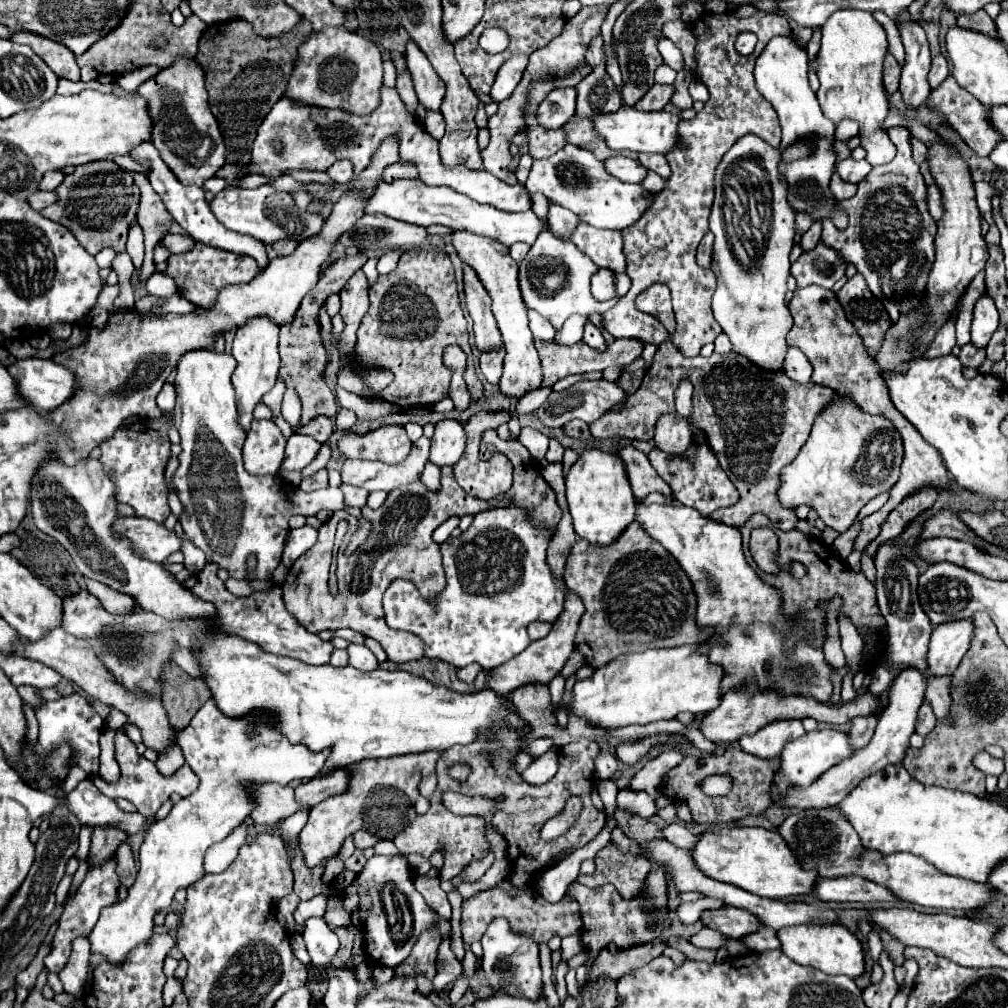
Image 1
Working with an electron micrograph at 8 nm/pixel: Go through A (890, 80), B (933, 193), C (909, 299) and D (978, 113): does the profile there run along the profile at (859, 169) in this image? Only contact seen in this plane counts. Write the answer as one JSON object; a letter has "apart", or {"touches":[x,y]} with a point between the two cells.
{"A":"apart","B":"apart","C":{"touches":[866,176]},"D":"apart"}

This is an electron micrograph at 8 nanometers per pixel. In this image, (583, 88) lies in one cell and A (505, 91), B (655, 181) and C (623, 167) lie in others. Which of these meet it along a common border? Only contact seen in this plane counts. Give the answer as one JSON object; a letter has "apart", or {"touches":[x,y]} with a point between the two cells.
{"A":"apart","B":"apart","C":"apart"}

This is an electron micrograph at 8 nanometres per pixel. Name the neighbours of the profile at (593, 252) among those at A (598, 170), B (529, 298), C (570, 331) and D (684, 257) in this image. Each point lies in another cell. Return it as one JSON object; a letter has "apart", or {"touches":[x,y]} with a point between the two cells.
{"A":{"touches":[599,227]},"B":{"touches":[583,252]},"C":"apart","D":{"touches":[623,251]}}

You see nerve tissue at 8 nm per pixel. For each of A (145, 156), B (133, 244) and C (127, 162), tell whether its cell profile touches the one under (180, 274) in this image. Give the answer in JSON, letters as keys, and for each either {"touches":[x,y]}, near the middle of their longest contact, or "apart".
{"A":{"touches":[230,251]},"B":"apart","C":"apart"}

